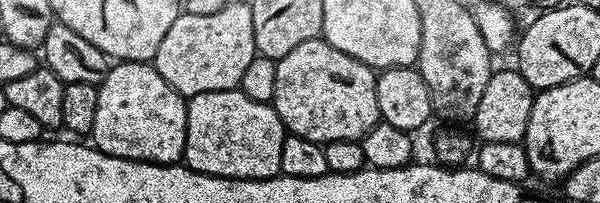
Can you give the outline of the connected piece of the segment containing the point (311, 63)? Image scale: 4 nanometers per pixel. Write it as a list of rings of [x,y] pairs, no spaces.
[[[312,38],[299,44],[299,48],[294,48],[292,52],[287,52],[287,56],[276,59],[276,63],[275,96],[271,105],[277,109],[279,120],[288,133],[322,144],[335,140],[355,142],[365,138],[367,132],[371,132],[371,128],[375,128],[375,124],[381,121],[374,67],[347,56],[347,52],[339,52],[339,48],[331,43],[321,38]]]

